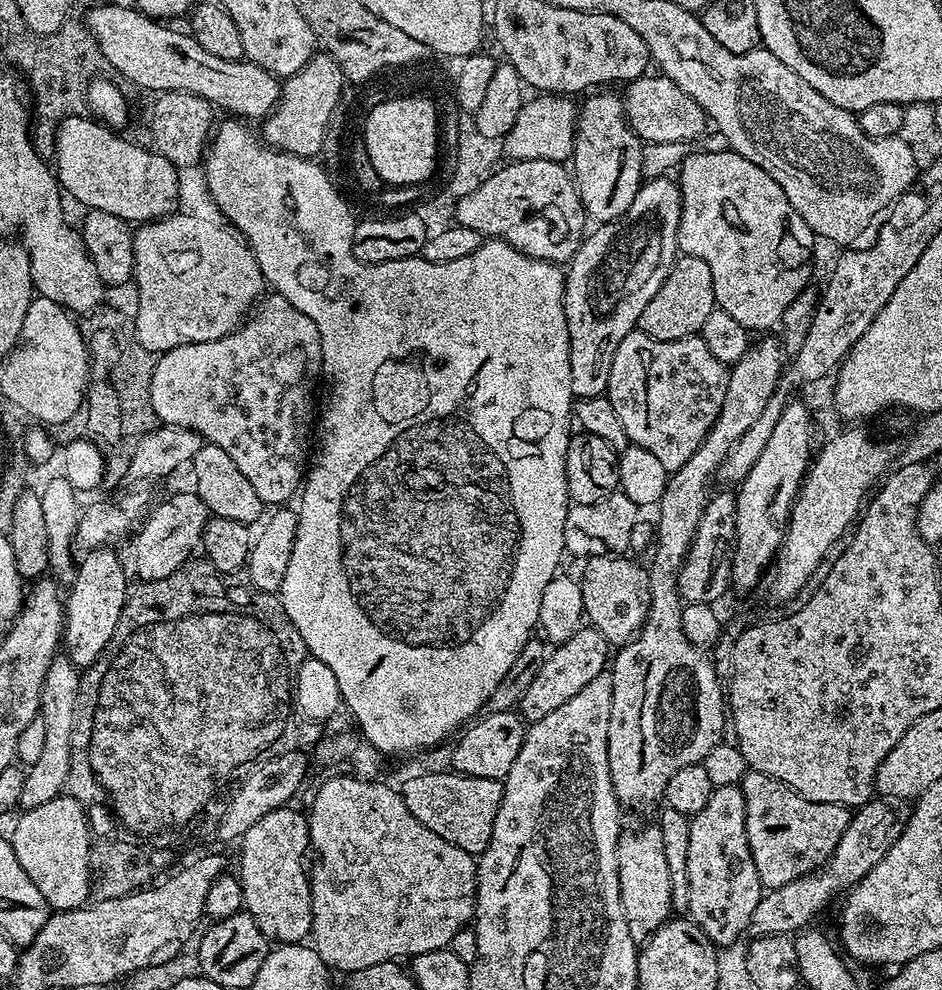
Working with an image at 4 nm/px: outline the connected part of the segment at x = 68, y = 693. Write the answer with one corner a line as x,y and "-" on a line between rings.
57,654
46,670
46,678
40,695
39,719
46,726
46,742
38,762
27,765
22,786
22,798
19,807
27,810
34,806
42,806
42,802
50,802
61,795
66,776
70,771
71,735
74,729
74,706
78,697
81,669
69,662
68,657

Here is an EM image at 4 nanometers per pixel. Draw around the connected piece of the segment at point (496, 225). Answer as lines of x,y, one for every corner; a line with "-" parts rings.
514,160
505,165
457,202
455,223
478,230
482,238
504,240
530,258
567,265
586,235
586,213
569,169
555,160

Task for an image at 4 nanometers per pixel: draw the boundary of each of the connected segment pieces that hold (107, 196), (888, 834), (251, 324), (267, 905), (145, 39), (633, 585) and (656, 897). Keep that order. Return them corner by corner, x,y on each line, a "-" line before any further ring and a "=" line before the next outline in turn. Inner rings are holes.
73,114
54,128
54,171
63,191
88,210
106,210
129,222
161,220
177,211
180,176
177,165
159,151
143,148
119,131
87,115
=
873,798
868,801
867,804
860,805
859,808
855,809
852,812
852,817
850,818
850,822
846,826
846,830
842,830
842,838
838,838
838,846
834,846
834,852
832,857
826,861
822,865
822,867
816,869
815,872
811,872
810,874
806,874
802,878
794,878
794,882
786,882
786,886
778,886
777,888
767,889
761,895
760,901
758,902
758,906
754,906
754,914
750,918
750,922
748,923
748,927
750,929
751,935
753,937
758,936
788,936
789,934
795,934
811,925
813,923
812,919
815,918
816,915
819,914
820,911
823,910
824,907
827,906
828,903
831,902
832,899
835,898
836,895
839,897
841,894
847,893
849,888
853,888
862,878
866,878
866,874
870,874
870,870
874,870
874,866
878,866
878,862
882,862
882,858
886,858
886,850
890,850
890,846
894,843
898,837
900,837
901,829
898,827
898,820
896,824
896,812
891,808
893,805
889,803
887,799
884,798
=
275,294
265,295
256,301
250,315
239,328
235,328
230,334
222,338
214,338
210,342
198,342
197,344
183,344
163,353
152,364
152,381
149,384
150,402
153,403
154,414
161,425
173,428
189,428
200,435
201,441
222,446
226,454
234,461
234,466
242,470
242,475
248,479
250,486
254,486
258,498
265,506
284,506
288,499
295,497
301,491
306,479
306,469
310,464
310,452
308,456
308,443
314,436
314,409
318,404
318,381
321,379
320,363
322,362
322,342
318,334
318,326
302,314
302,310
294,310
290,302
284,296
=
292,806
270,810
270,814
258,818
258,822
254,822
250,830
246,830
238,847
240,847
238,875
244,895
244,908
254,918
254,922
258,922
258,930
262,930
264,936
274,940
276,936
277,945
307,941
312,930
312,886
306,864
300,861
304,852
306,856
310,848
307,815
303,811
295,812
=
96,4
88,12
86,27
104,55
104,64
125,76
136,88
159,94
185,92
202,98
213,109
225,108
228,114
248,122
263,121
280,101
281,81
262,70
262,66
246,58
218,58
200,46
192,34
168,28
172,26
144,15
135,7
=
627,555
589,556
583,561
584,573
579,573
584,615
612,646
623,646
633,640
644,624
650,602
647,567
635,564
=
652,822
637,832
625,831
616,843
616,865
622,914
626,918
630,938
643,942
667,922
672,912
670,869
666,866
666,853
662,847
662,830
659,823

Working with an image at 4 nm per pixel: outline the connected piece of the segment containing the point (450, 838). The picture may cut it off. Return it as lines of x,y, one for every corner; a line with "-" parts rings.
455,770
448,772
420,772
412,776
398,791
406,810
426,826
438,838
466,850
472,857
479,857
494,834
494,818
498,818
498,806
502,806
503,783
494,778
474,778

